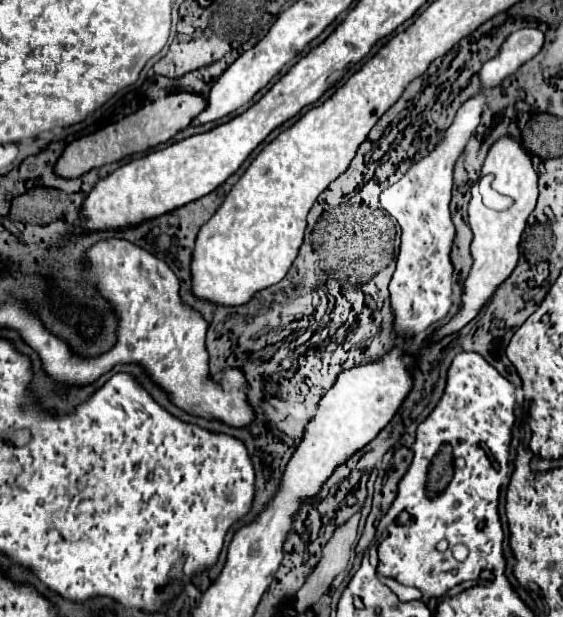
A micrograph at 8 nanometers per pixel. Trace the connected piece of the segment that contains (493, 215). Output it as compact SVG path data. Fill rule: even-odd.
M509 136L497 140L487 158L485 164L481 168L481 174L493 174L493 182L491 188L497 190L503 196L509 196L513 200L513 204L503 210L491 210L481 202L481 196L477 192L477 188L473 188L473 198L469 202L469 226L473 232L473 240L471 240L471 258L473 264L469 268L467 278L461 284L461 308L459 312L443 326L439 326L427 340L429 342L437 342L445 336L451 336L455 332L459 332L467 322L471 322L481 308L491 300L491 296L495 294L495 290L509 278L509 274L513 272L517 258L519 258L519 240L521 234L527 226L527 218L535 208L537 196L539 196L539 188L537 188L537 170L531 164L531 154L525 152L525 148L519 144L519 140L513 140Z

